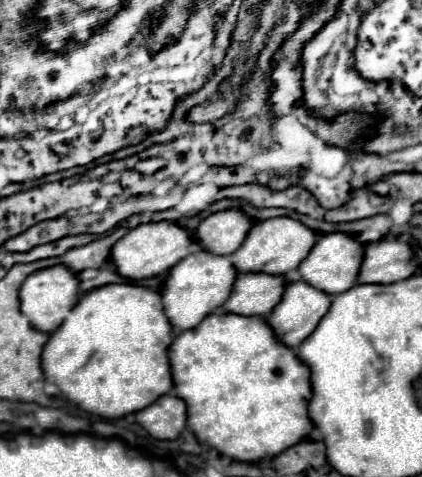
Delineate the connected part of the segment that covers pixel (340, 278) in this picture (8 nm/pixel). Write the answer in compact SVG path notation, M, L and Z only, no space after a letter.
M327 233L327 235L317 237L311 253L301 261L299 275L309 285L315 285L315 289L319 289L327 295L337 295L337 293L345 293L347 289L351 289L355 285L361 261L363 261L361 243L357 243L353 237L349 237L345 233Z

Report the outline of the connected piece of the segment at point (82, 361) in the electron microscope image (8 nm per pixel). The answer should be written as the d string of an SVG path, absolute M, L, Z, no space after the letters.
M105 285L85 293L75 309L65 317L63 325L51 333L43 347L43 375L49 383L57 385L61 396L87 413L103 419L119 419L147 405L155 403L161 395L173 389L167 347L173 341L171 323L165 317L161 295L141 285Z

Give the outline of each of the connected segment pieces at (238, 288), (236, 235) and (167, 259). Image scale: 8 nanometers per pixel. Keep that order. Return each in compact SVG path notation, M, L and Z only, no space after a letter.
M243 273L235 279L231 297L223 311L245 317L265 317L279 303L283 295L285 277L271 277L267 273Z
M227 209L209 215L203 219L195 231L199 247L211 249L211 253L231 255L247 237L247 229L251 229L251 219L237 209Z
M169 221L147 223L147 225L139 225L139 227L131 229L125 237L121 237L113 245L111 263L113 263L113 269L121 277L133 279L133 281L143 281L143 279L167 273L171 269L171 265L175 265L175 261L181 261L187 253L191 253L191 249L193 249L191 245L193 245L193 239L177 223L169 223Z

